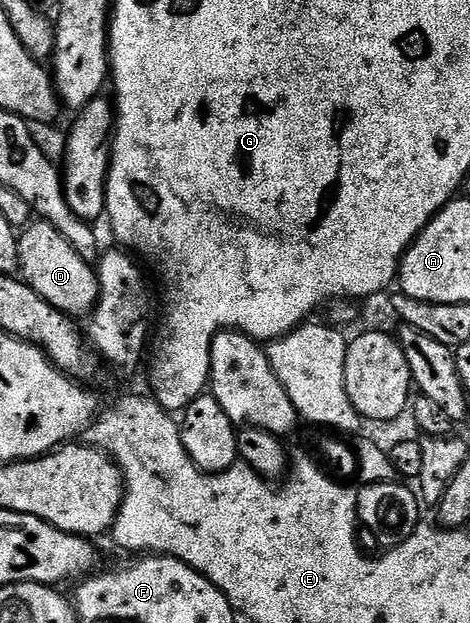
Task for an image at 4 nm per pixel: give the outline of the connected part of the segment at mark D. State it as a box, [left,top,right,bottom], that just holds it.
[18,220,99,316]

